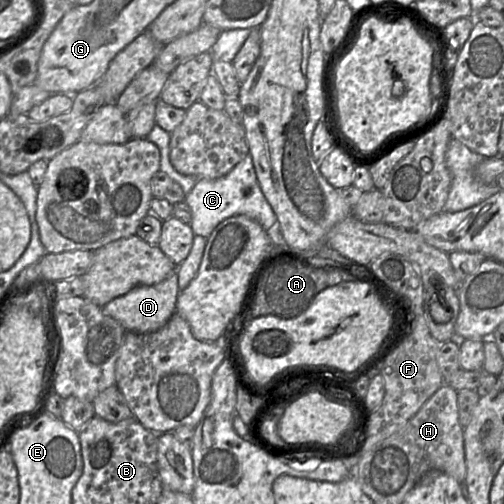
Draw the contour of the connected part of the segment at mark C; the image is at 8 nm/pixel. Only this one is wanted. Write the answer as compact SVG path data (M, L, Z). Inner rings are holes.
M249 153L225 176L199 179L186 195L185 201L192 210L191 227L194 234L205 238L210 236L219 223L234 215L249 216L259 222L265 230L277 222L276 214L261 190L253 159Z

